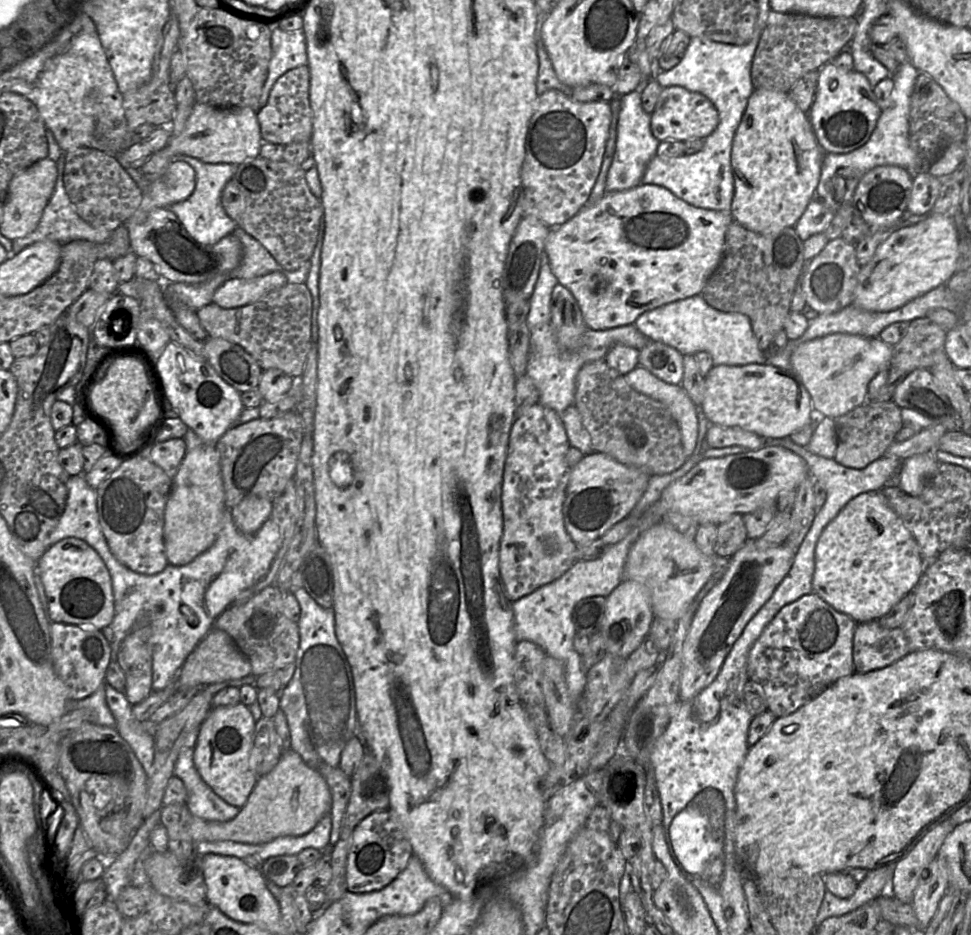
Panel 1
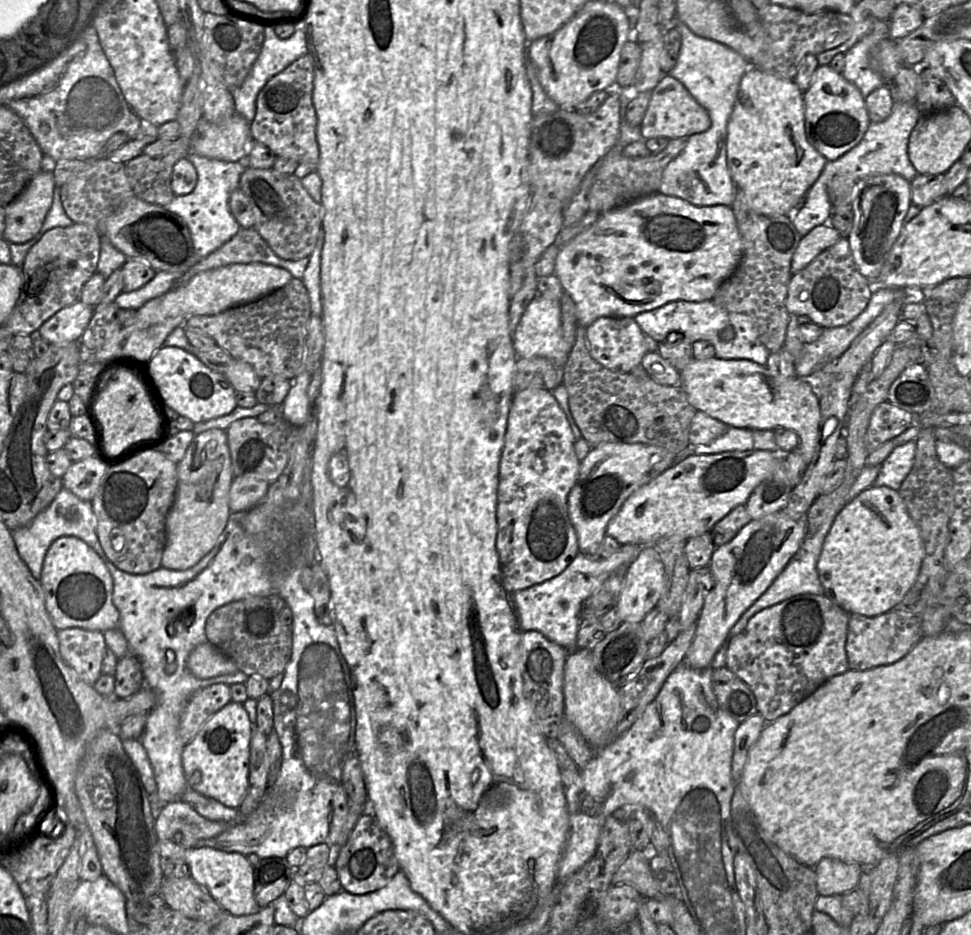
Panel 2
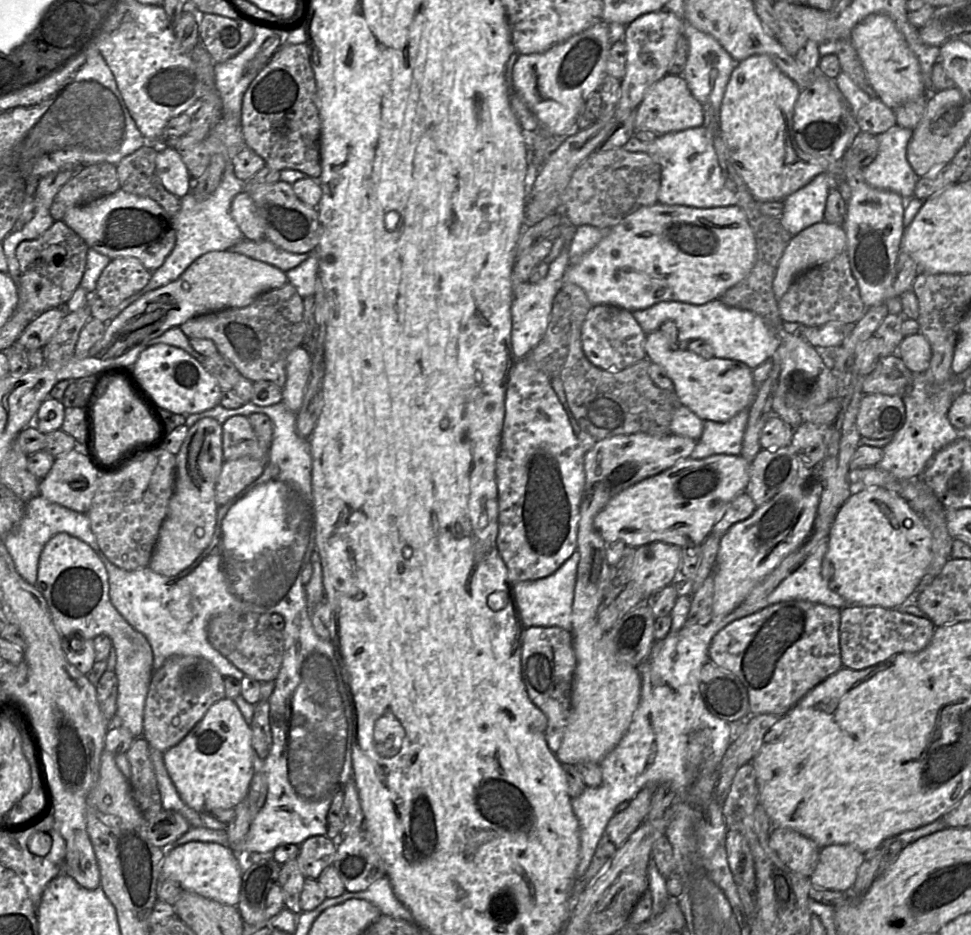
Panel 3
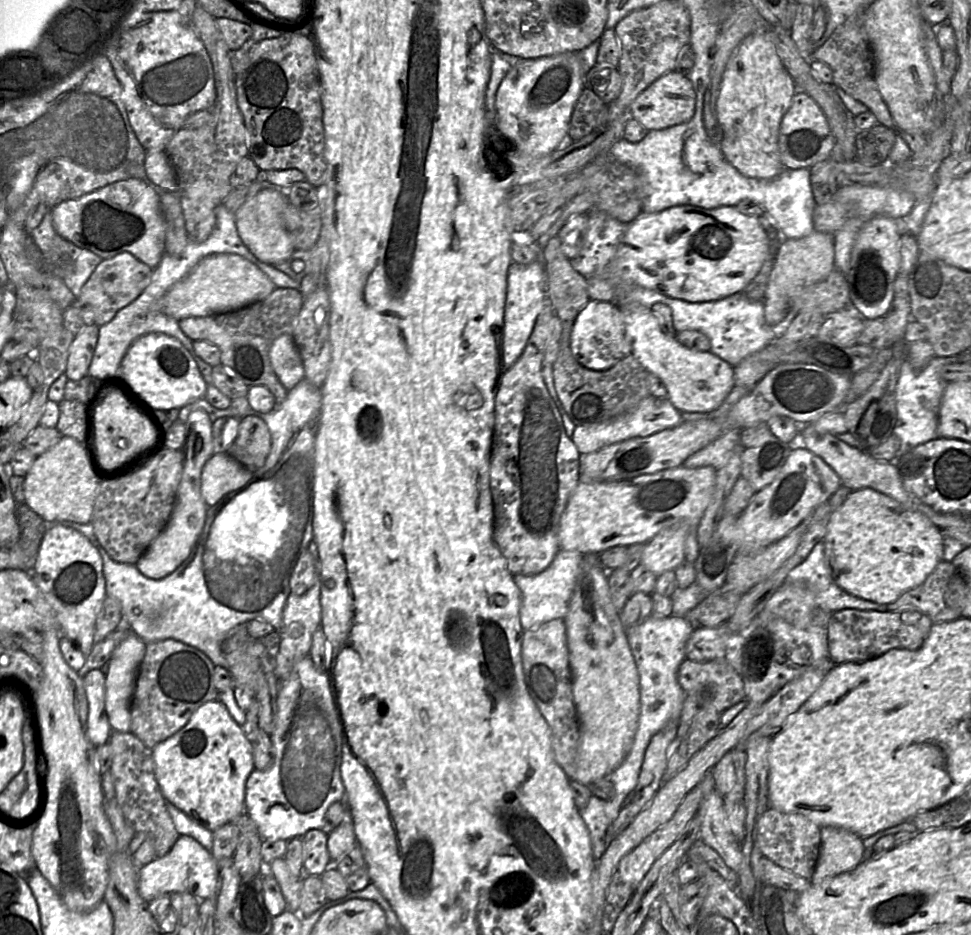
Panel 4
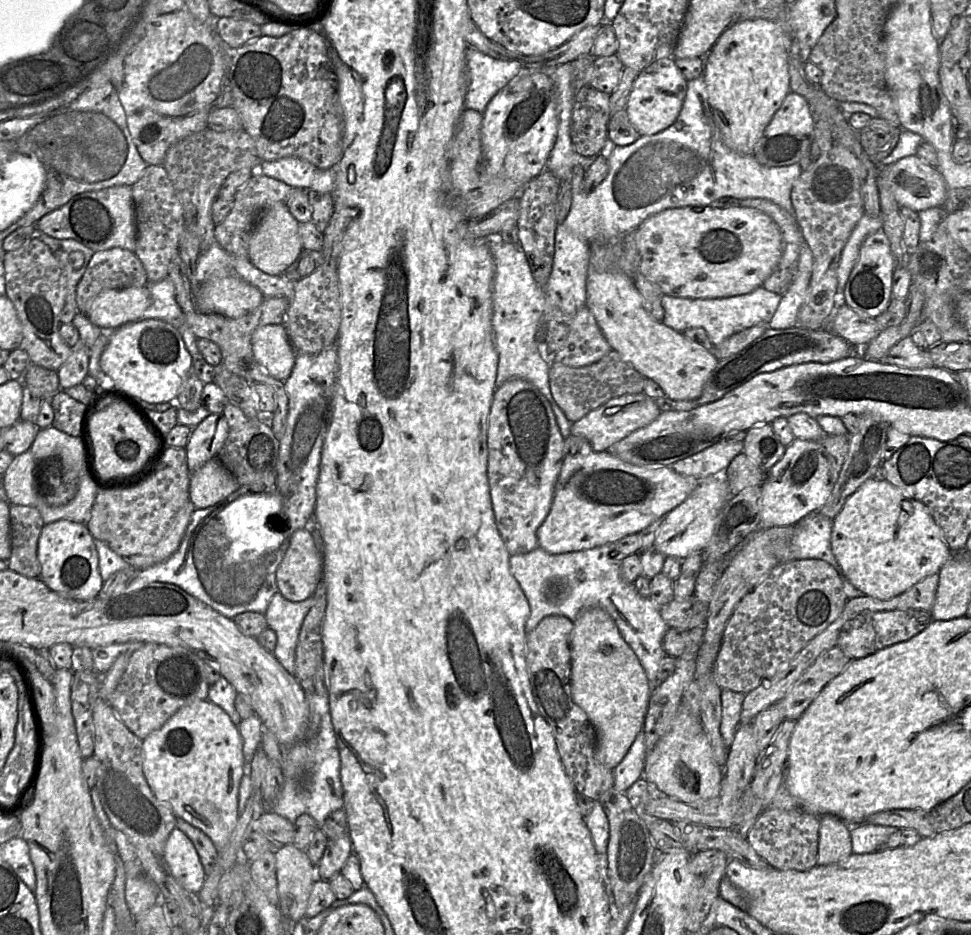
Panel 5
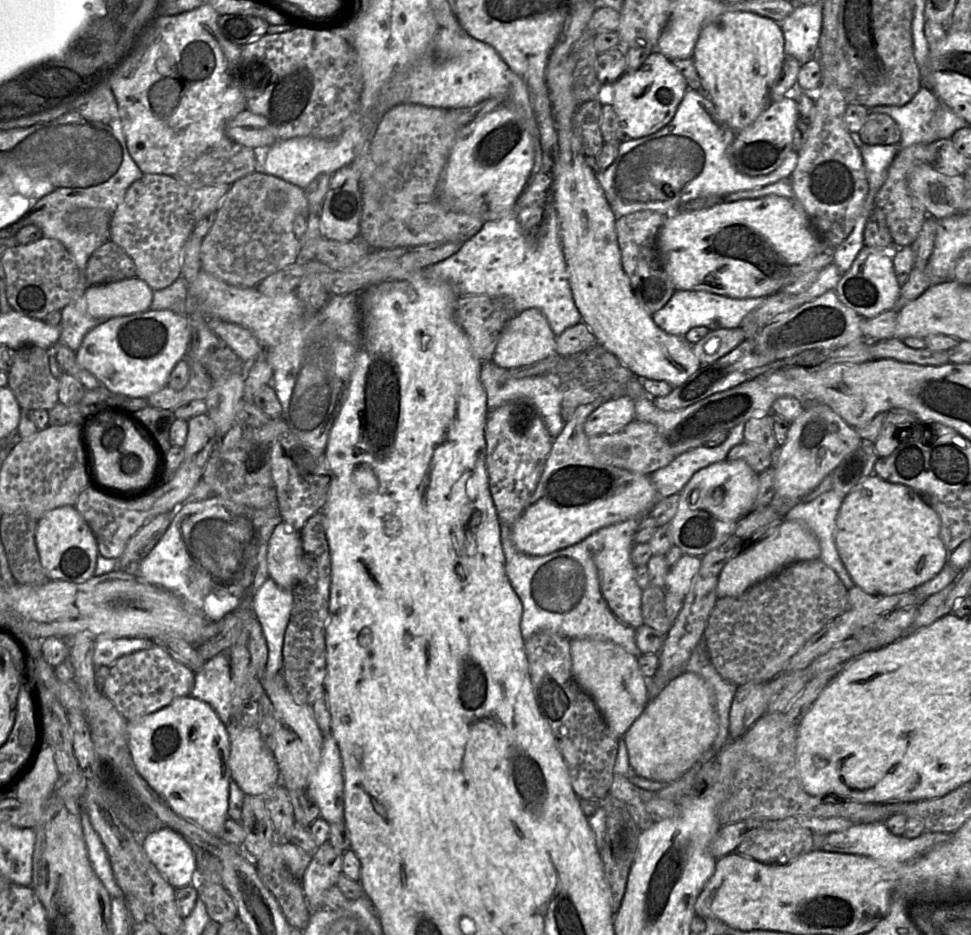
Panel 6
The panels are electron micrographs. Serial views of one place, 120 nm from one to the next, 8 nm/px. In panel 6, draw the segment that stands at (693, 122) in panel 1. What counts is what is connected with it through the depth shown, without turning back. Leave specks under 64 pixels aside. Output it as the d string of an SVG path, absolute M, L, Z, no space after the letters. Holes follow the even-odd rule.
M655 50L638 70L624 73L611 89L612 106L621 121L625 139L638 139L649 136L666 126L674 117L689 88L672 60Z

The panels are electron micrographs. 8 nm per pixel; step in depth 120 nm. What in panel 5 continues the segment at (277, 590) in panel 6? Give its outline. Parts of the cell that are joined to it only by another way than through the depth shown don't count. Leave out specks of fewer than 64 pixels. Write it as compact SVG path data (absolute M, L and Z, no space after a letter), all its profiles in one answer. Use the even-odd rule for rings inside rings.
M279 591L272 597L265 612L268 627L277 634L277 644L273 651L280 664L291 674L295 669L295 655L299 633L304 618L313 604L313 595L294 602Z

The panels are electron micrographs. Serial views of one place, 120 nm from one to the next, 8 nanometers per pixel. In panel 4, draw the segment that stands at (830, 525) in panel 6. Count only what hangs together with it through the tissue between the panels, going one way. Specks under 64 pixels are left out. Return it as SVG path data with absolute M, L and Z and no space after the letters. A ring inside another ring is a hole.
M824 541L818 542L806 559L790 571L786 581L804 583L815 594L817 604L832 614L845 609L888 612L884 604L851 595L835 583L826 565Z

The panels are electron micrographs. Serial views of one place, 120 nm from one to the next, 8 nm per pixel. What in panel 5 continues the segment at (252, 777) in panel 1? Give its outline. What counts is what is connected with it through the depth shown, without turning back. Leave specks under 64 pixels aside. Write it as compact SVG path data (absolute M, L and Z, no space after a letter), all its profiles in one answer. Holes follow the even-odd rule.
M200 700L180 708L161 728L143 742L143 773L155 794L173 813L202 830L213 842L218 853L228 845L238 822L238 792L245 774L243 742L228 714L209 700Z

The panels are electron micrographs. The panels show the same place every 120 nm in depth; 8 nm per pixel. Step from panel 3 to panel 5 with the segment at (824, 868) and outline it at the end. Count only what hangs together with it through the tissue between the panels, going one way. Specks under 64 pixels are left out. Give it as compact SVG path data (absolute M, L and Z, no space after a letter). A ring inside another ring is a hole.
M820 816L818 865L830 865L847 859L852 853L850 826L836 816Z

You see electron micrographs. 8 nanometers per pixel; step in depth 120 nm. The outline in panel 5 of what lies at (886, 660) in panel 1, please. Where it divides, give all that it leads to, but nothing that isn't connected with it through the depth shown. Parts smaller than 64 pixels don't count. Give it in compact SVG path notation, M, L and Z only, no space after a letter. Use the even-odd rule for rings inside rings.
M922 609L863 612L844 624L838 636L837 646L850 660L864 658L885 647L912 638L931 621L930 613Z

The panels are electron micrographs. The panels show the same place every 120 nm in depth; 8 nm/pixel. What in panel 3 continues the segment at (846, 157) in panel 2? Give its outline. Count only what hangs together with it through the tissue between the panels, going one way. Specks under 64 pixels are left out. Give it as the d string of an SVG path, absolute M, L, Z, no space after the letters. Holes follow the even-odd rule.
M895 124L876 136L879 144L877 156L862 171L869 186L895 192L905 200L914 196L919 177L907 160L907 145L913 132Z

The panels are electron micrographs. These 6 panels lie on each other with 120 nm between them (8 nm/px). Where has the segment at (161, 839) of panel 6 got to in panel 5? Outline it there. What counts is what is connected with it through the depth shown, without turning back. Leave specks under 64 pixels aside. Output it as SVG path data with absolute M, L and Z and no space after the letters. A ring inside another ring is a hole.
M175 828L170 833L164 857L175 880L186 890L198 895L206 874L192 841L181 830Z

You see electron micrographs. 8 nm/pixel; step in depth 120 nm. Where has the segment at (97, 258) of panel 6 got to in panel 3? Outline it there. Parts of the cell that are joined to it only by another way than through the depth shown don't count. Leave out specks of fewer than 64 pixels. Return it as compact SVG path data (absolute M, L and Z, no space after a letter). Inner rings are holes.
M134 257L111 259L98 278L95 295L110 307L143 289L151 279L152 272Z

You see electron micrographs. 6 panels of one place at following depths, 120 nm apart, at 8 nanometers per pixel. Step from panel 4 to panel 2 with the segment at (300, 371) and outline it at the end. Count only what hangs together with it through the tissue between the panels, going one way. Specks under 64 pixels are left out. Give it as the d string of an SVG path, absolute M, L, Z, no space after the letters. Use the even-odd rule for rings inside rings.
M308 371L300 372L293 380L293 384L281 404L283 419L295 427L302 427L308 419L307 389L310 379L311 374Z

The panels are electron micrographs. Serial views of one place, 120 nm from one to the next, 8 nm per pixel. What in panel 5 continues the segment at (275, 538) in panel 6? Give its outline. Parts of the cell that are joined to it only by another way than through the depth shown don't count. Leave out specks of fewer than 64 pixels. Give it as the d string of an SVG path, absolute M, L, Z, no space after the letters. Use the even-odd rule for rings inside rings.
M311 523L308 528L300 528L293 532L290 537L290 543L288 549L277 569L276 579L279 592L288 600L299 602L312 596L319 581L323 578L324 574L324 558L322 552L314 538L312 529L315 527L315 523Z

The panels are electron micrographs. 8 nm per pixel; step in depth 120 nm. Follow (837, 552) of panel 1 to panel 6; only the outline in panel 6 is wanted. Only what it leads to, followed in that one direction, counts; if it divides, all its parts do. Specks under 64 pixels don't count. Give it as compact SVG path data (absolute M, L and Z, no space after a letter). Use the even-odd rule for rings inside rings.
M875 474L865 477L843 498L836 518L835 544L840 559L855 586L860 587L872 596L891 596L914 589L938 574L946 564L949 555L940 537L940 518L938 514L912 488L904 484L888 482Z

